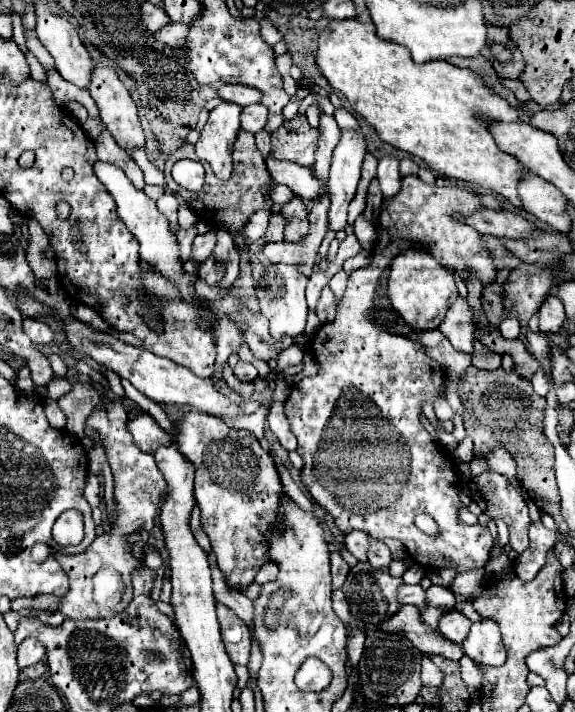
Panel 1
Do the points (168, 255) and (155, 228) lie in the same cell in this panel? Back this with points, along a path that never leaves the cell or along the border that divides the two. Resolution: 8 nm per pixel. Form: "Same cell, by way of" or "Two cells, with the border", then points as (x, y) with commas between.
Same cell, by way of (158, 242)

